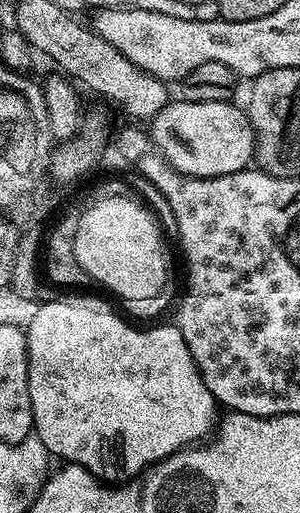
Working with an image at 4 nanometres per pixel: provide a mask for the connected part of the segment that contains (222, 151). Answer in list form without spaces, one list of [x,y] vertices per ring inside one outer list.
[[[182,99],[168,100],[155,117],[150,118],[151,142],[161,151],[174,169],[190,177],[220,177],[248,168],[255,160],[255,132],[242,108],[231,101],[193,103]]]

